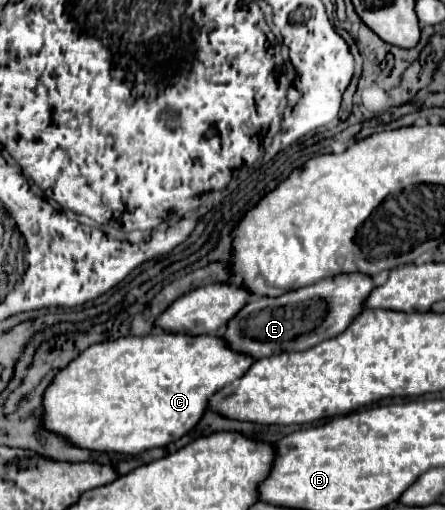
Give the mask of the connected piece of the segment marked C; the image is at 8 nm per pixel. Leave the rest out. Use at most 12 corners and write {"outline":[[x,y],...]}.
{"outline":[[218,335],[90,345],[44,427],[126,455],[190,433],[252,367]]}

